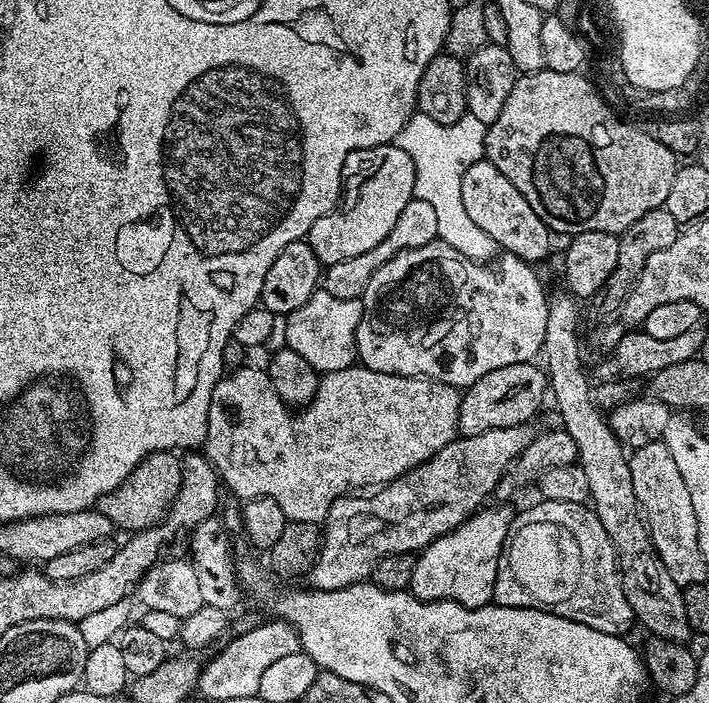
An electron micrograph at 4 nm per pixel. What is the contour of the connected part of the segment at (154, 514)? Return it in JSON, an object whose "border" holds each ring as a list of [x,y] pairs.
{"border":[[[155,452],[148,455],[114,491],[100,497],[98,511],[110,518],[113,527],[119,531],[122,529],[135,533],[159,523],[172,505],[181,484],[180,461],[172,452]]]}

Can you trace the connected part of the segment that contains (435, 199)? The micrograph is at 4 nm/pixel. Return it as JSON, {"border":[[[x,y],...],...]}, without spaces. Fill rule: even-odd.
{"border":[[[420,111],[412,113],[406,126],[397,134],[394,143],[406,154],[410,154],[414,162],[415,199],[427,202],[438,217],[438,237],[443,243],[454,246],[467,260],[488,262],[497,255],[498,249],[494,238],[486,234],[466,214],[466,206],[462,206],[462,178],[474,162],[485,159],[484,143],[488,125],[478,122],[478,118],[464,115],[453,124],[434,122],[434,118],[426,118]]]}

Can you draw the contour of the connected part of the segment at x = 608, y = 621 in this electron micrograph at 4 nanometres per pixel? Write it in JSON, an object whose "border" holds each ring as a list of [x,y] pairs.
{"border":[[[541,499],[539,503],[513,515],[512,528],[508,531],[508,540],[498,562],[495,603],[511,608],[541,608],[543,612],[553,612],[594,630],[602,630],[602,634],[628,634],[634,628],[630,602],[626,602],[626,594],[622,590],[620,567],[616,564],[616,551],[610,542],[610,534],[602,530],[602,522],[595,511],[583,504],[557,500]]]}

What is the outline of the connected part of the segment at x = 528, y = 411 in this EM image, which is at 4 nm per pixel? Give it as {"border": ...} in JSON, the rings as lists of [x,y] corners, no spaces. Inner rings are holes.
{"border":[[[529,362],[527,364],[515,364],[514,366],[502,366],[502,370],[490,370],[490,374],[485,374],[482,378],[478,378],[478,382],[474,382],[470,387],[463,389],[460,398],[460,409],[458,410],[458,432],[461,437],[474,436],[478,434],[484,434],[488,430],[498,430],[500,427],[521,427],[527,425],[527,420],[535,414],[540,408],[540,403],[543,402],[544,396],[546,400],[546,393],[549,391],[550,385],[548,383],[548,377],[543,367],[535,368],[535,363]]]}

